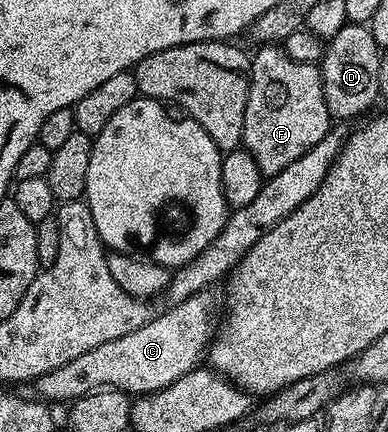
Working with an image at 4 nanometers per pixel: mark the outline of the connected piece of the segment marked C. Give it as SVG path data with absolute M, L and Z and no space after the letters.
M202 292L187 300L170 305L170 310L154 313L153 318L143 328L135 328L135 332L127 332L127 336L119 336L119 340L107 340L107 344L99 344L99 348L91 348L91 352L83 352L83 356L75 356L71 364L63 364L63 368L55 368L47 372L35 383L36 393L46 403L65 402L72 404L83 395L94 390L116 388L130 396L154 394L157 390L167 388L167 384L175 384L187 372L198 369L206 357L209 344L215 333L213 317L218 317L219 306L213 303L212 293Z

